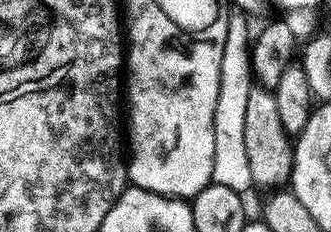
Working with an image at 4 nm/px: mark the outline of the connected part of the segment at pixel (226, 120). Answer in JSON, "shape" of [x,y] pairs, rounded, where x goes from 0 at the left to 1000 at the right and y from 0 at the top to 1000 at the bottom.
{"shape":[[[698,78],[689,159],[677,194],[677,246],[665,280],[665,401],[653,418],[647,491],[647,763],[644,784],[689,797],[722,832],[770,802],[761,728],[749,716],[749,655],[737,642],[737,487],[749,487],[749,401],[761,379],[755,319],[755,211],[761,134],[743,121],[746,86]]]}

